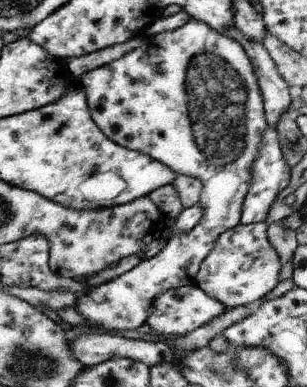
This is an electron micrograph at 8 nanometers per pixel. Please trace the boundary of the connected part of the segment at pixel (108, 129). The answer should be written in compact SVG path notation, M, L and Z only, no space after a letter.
M193 18L176 29L148 37L133 52L80 74L76 81L84 92L91 120L109 140L123 148L146 154L174 173L195 177L201 183L198 203L203 208L203 214L191 230L171 235L155 256L77 296L75 310L86 327L97 332L117 334L141 326L151 301L157 295L169 289L193 285L195 273L217 237L240 224L242 202L252 182L252 164L267 126L260 88L251 61L241 45L209 28L207 23Z

